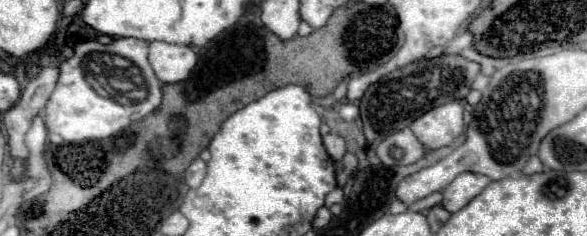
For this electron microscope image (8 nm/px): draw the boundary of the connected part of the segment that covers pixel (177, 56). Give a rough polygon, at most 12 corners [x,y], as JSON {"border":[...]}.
{"border":[[153,41],[149,63],[161,83],[183,81],[191,47]]}

